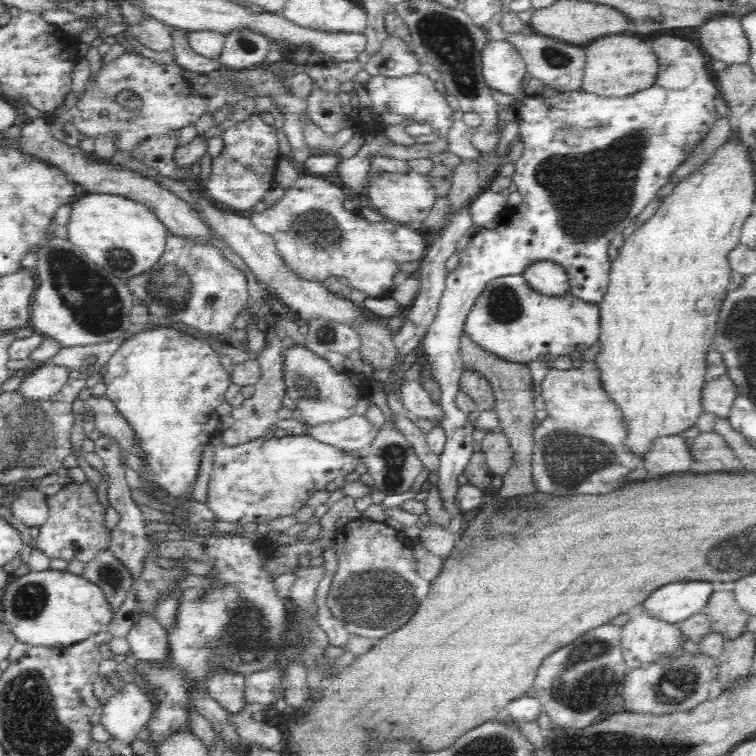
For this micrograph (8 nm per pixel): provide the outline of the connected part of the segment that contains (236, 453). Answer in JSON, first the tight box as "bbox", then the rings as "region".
{"bbox":[206,436,362,525],"region":[[[284,436],[284,438],[266,438],[261,437],[255,439],[253,442],[243,443],[239,446],[224,446],[222,445],[222,438],[214,438],[211,440],[211,444],[214,446],[216,451],[214,452],[214,465],[213,470],[210,474],[210,482],[208,482],[208,493],[206,496],[206,506],[214,512],[216,520],[222,520],[222,522],[230,522],[230,524],[245,525],[250,524],[250,522],[268,522],[269,520],[274,520],[275,518],[282,518],[283,516],[293,516],[295,515],[304,505],[306,501],[318,490],[324,490],[329,482],[335,481],[339,482],[342,478],[347,475],[354,473],[357,466],[361,463],[362,454],[358,453],[346,453],[334,446],[328,446],[315,440],[312,436]]]}

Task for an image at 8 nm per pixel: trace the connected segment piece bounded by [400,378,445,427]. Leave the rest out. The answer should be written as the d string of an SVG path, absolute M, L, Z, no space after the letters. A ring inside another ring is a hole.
M403 378L400 396L404 410L412 412L420 420L429 420L434 427L441 427L445 414L444 410L438 403L433 402L419 379L408 381Z

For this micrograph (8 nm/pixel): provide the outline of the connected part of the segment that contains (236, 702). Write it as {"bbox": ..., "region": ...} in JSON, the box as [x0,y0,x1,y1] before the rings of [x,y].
{"bbox":[205,669,245,713],"region":[[[214,669],[205,682],[207,692],[228,713],[243,711],[245,704],[245,676],[242,673],[232,673],[226,669]]]}

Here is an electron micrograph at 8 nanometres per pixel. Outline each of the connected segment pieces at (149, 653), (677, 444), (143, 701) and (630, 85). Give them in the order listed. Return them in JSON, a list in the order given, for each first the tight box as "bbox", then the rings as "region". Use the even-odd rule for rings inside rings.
[{"bbox":[128,614,168,664],"region":[[[142,614],[140,620],[134,624],[128,636],[130,650],[132,650],[132,659],[134,661],[145,660],[149,664],[164,664],[168,660],[168,637],[166,631],[160,626],[160,623],[151,614]]]},{"bbox":[643,435,695,479],"region":[[[682,435],[654,438],[654,444],[643,458],[648,479],[691,473],[689,467],[695,460],[685,440]]]},{"bbox":[101,680,152,745],"region":[[[138,680],[115,693],[102,708],[101,724],[112,738],[130,745],[145,734],[152,714],[152,703],[145,686]]]},{"bbox":[581,36,659,98],"region":[[[606,36],[585,48],[585,70],[581,90],[606,98],[625,97],[646,90],[656,82],[659,63],[650,40],[634,36]]]}]

